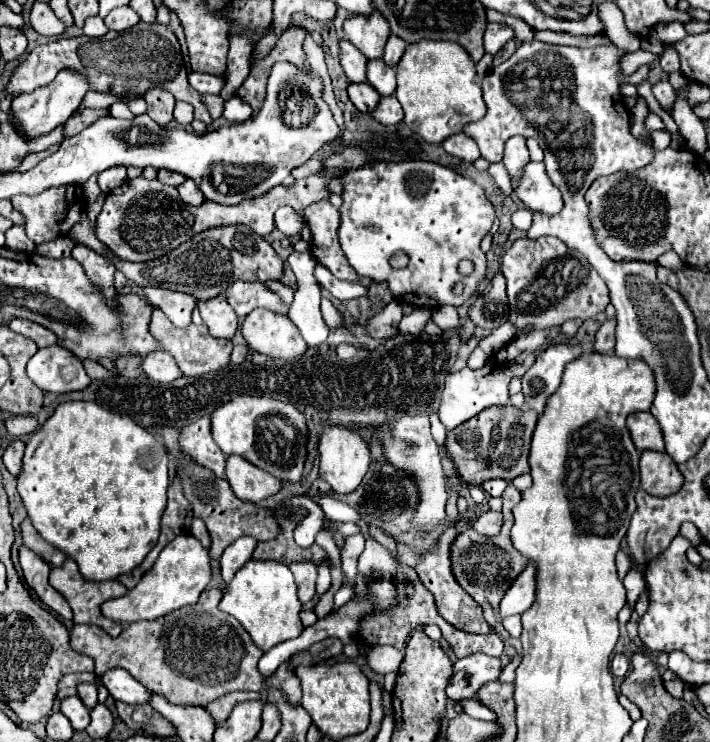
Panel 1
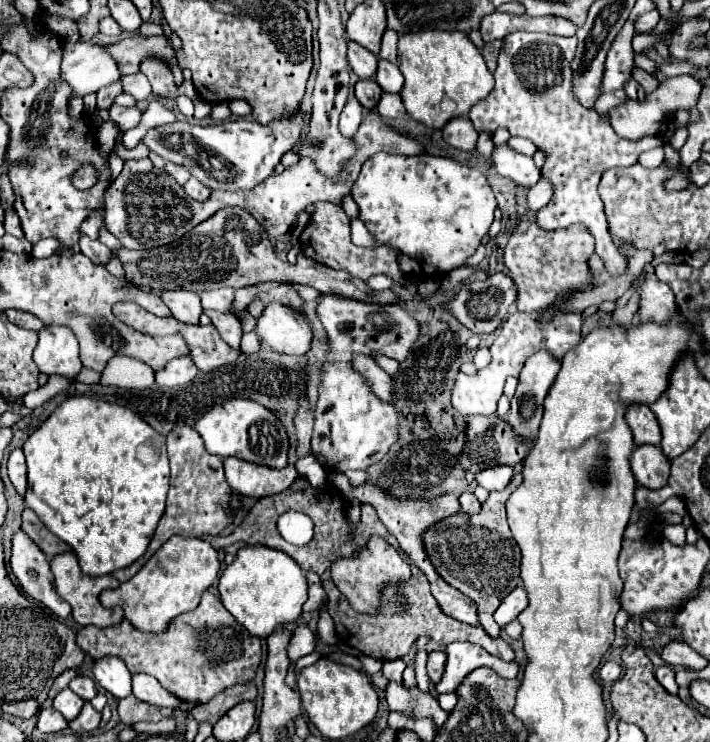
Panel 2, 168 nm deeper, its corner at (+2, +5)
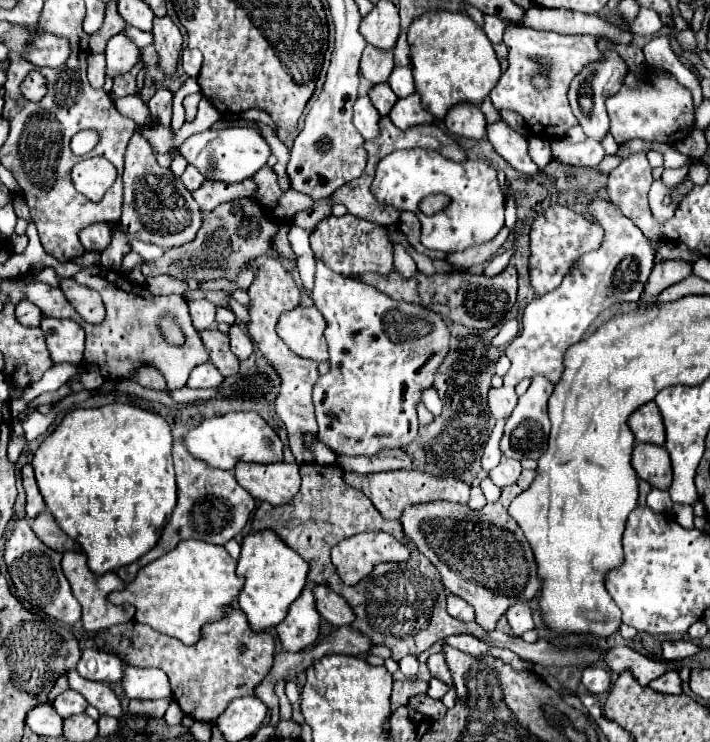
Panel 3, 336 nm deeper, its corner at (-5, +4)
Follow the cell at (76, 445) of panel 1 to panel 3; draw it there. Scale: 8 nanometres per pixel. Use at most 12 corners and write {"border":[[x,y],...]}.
{"border":[[73,410],[31,466],[91,572],[157,544],[177,501],[169,424]]}

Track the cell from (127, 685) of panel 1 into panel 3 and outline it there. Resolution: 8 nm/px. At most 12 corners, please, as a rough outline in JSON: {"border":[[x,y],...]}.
{"border":[[99,648],[83,650],[77,672],[89,680],[117,684],[123,664]]}

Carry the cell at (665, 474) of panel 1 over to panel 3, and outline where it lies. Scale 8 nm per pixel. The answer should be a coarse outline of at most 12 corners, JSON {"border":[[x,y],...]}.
{"border":[[635,444],[631,466],[653,488],[671,486],[663,446]]}

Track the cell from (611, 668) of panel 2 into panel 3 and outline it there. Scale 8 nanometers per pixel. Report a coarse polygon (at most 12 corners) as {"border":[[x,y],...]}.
{"border":[[587,666],[581,682],[591,694],[611,686],[611,674],[599,666]]}

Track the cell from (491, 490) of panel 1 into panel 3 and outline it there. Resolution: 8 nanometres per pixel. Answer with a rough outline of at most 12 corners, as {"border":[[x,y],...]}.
{"border":[[503,458],[489,472],[489,478],[499,486],[511,486],[521,474],[521,464]]}

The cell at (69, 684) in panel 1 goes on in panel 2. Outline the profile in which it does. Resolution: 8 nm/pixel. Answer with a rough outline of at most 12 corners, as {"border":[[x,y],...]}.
{"border":[[64,671],[48,692],[53,700],[59,691],[78,675],[78,671]]}

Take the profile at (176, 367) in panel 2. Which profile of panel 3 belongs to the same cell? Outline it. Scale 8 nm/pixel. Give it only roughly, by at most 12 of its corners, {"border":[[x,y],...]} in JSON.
{"border":[[211,362],[191,372],[189,388],[217,388],[225,378]]}

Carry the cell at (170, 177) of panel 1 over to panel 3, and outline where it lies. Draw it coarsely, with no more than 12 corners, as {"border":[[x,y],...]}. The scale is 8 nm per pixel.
{"border":[[187,166],[181,182],[189,192],[205,182],[197,168]]}

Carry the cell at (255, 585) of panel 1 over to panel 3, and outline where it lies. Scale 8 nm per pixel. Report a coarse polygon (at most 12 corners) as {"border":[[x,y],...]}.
{"border":[[275,532],[241,542],[239,608],[277,626],[307,584],[307,562]]}

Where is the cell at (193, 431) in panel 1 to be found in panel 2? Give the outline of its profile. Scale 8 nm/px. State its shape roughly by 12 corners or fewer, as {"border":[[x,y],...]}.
{"border":[[190,425],[166,435],[170,491],[146,553],[120,583],[172,535],[218,535],[232,487],[222,457]]}

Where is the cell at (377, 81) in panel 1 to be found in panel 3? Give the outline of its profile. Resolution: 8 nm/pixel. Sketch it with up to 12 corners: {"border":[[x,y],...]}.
{"border":[[395,68],[389,86],[399,98],[415,92],[413,70]]}

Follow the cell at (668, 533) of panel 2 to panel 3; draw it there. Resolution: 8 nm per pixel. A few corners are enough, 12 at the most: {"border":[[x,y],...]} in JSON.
{"border":[[673,504],[683,528],[693,528],[693,506]]}

